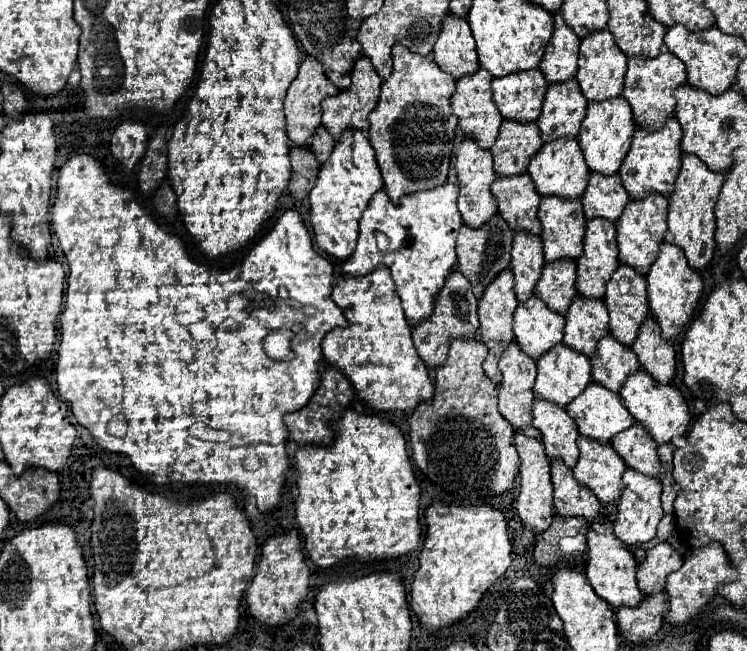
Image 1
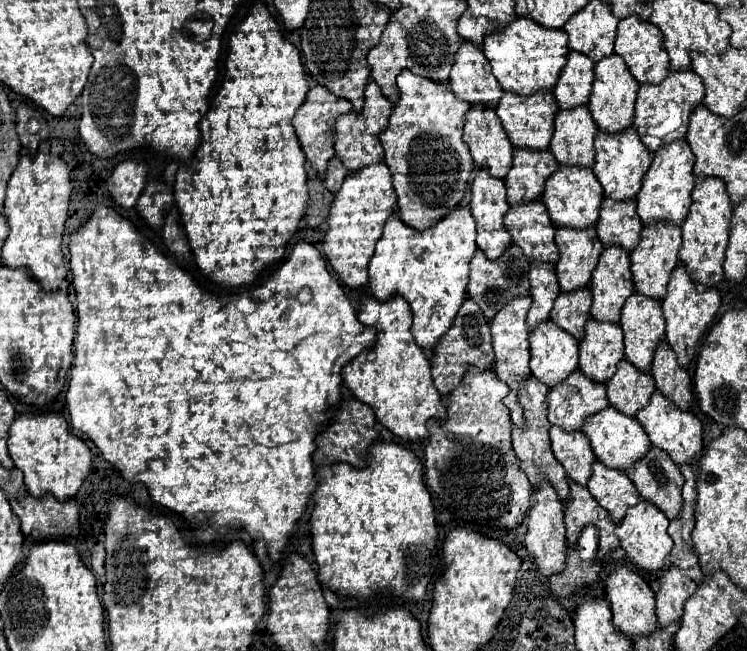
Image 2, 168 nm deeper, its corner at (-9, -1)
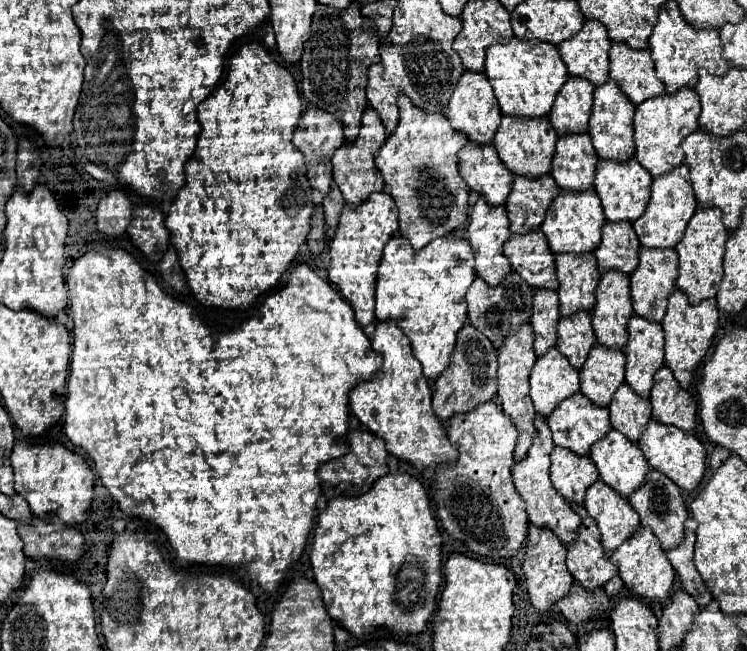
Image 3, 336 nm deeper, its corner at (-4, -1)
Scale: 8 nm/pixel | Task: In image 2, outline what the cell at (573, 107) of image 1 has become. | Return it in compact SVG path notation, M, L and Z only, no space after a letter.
M587 106L563 110L555 118L555 134L549 150L553 152L559 166L593 166L595 134L597 124L593 122Z

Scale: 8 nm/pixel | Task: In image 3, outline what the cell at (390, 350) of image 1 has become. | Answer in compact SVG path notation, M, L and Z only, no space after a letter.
M378 320L374 324L372 346L382 354L380 370L366 382L358 382L350 392L350 408L358 420L386 442L390 454L412 462L416 468L436 466L456 460L458 450L450 446L446 430L432 410L432 386L422 374L422 366L412 354L410 340L396 320Z

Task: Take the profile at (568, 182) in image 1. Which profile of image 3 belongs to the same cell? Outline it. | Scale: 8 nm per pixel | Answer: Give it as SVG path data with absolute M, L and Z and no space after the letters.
M590 188L590 190L582 190L582 192L570 192L570 190L560 190L558 198L552 200L546 218L542 222L542 232L548 238L550 250L552 252L574 252L574 254L582 254L582 252L592 252L596 250L600 238L602 238L602 224L606 222L604 214L602 214L602 206L600 206L600 198L598 194Z

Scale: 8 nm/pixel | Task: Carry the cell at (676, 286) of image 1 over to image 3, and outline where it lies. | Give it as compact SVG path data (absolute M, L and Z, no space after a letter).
M678 288L670 294L668 298L668 308L666 308L666 316L662 320L662 330L664 330L664 338L666 338L666 366L672 368L674 378L678 380L678 384L682 388L688 388L696 374L698 374L698 364L704 360L704 356L710 350L712 338L718 330L718 306L716 306L716 298L708 298L702 300L700 304L690 304L686 300L686 294L680 292Z

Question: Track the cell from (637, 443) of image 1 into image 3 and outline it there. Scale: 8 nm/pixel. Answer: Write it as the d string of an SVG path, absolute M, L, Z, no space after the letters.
M652 468L646 474L644 484L638 490L634 490L628 500L634 506L634 510L638 512L640 522L654 530L654 534L662 542L664 550L670 550L670 548L674 548L674 546L678 546L682 542L682 538L684 538L684 522L688 520L688 510L686 510L686 504L682 500L680 488L674 482L670 482L670 478L666 474Z

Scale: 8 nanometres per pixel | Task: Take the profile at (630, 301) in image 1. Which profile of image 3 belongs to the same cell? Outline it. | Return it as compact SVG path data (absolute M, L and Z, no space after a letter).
M632 314L628 320L626 382L640 396L650 394L652 376L664 364L664 334L662 326L650 318Z

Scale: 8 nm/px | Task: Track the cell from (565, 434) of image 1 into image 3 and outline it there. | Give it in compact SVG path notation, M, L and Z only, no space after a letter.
M554 446L550 454L550 480L566 500L582 502L586 488L598 480L596 464L590 456L578 456L576 452Z

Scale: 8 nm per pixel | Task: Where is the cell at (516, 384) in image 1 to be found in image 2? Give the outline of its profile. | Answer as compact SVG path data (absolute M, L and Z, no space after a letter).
M529 376L527 382L523 382L521 392L519 392L519 402L525 410L525 428L513 426L513 450L519 460L521 470L527 474L531 486L537 490L543 478L549 480L553 484L553 488L557 490L559 500L565 504L569 498L569 484L567 484L567 476L565 476L563 466L559 466L559 462L555 460L555 456L551 452L551 442L549 442L551 422L547 420L547 402L545 402L547 392L549 392L549 388L543 382L535 380L533 376Z

